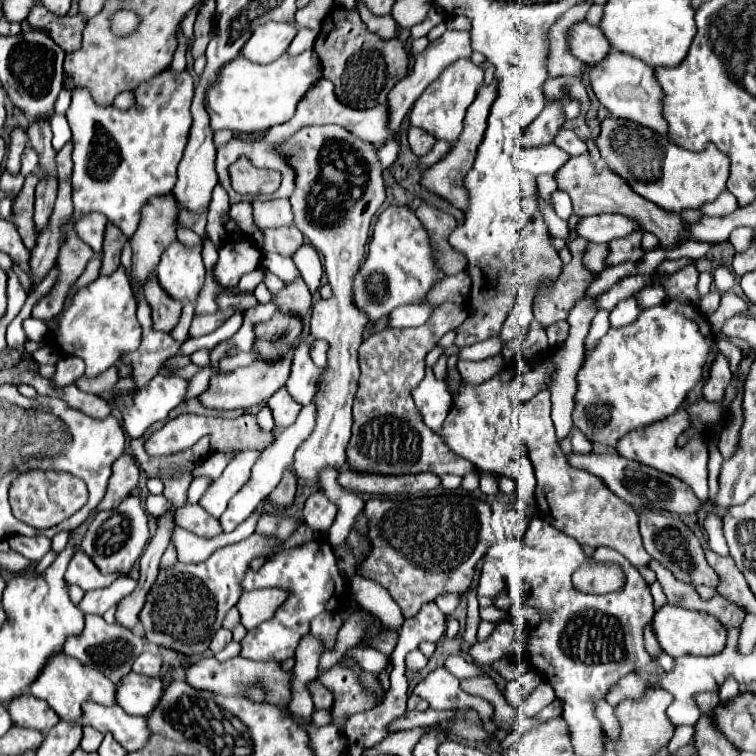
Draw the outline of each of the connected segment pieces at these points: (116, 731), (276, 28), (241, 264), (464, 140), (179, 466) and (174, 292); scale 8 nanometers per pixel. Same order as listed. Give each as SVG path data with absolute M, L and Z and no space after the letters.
M86 703L82 709L84 725L90 725L102 733L112 733L128 753L142 749L150 741L150 727L146 717L132 717L120 705L106 707L98 703Z
M264 23L252 33L242 55L256 63L272 63L286 53L286 47L292 43L296 33L298 27L292 23Z
M228 241L218 251L218 263L214 267L214 277L224 287L236 287L244 273L254 271L260 265L262 253L254 241Z
M492 83L488 87L480 87L474 103L468 107L468 113L466 113L466 119L464 119L464 131L458 137L458 141L454 143L452 151L442 161L438 161L430 169L426 169L424 177L422 177L422 185L426 189L442 195L444 199L448 199L454 207L458 207L462 211L466 211L466 207L468 207L468 191L464 189L464 177L466 177L466 171L470 171L470 167L474 163L474 155L478 151L478 145L484 139L486 119L488 119L488 113L490 113L490 105L494 103L494 95L496 95L496 83Z
M138 437L130 441L132 455L140 463L140 467L164 467L160 471L160 479L164 483L164 497L176 507L184 507L188 503L188 487L192 483L192 471L196 463L204 463L212 451L208 437L202 437L194 447L176 453L174 457L148 457L144 451L146 437Z
M178 239L162 253L156 269L164 291L176 301L196 301L204 285L202 245L186 247Z

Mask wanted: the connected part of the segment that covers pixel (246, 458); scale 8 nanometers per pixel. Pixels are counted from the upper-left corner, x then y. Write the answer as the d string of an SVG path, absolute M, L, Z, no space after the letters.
M248 449L248 451L242 451L240 455L236 455L228 463L224 473L206 489L206 493L202 495L202 499L198 503L204 505L204 509L212 517L218 519L226 511L228 501L238 493L238 489L246 483L246 479L250 479L250 469L258 461L260 453L262 451L258 451L258 449Z

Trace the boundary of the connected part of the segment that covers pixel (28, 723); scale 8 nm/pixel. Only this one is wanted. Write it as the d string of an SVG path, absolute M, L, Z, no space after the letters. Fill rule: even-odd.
M28 693L20 695L18 699L12 699L8 703L8 709L14 725L38 729L42 733L46 733L60 721L60 717L42 699L36 699Z

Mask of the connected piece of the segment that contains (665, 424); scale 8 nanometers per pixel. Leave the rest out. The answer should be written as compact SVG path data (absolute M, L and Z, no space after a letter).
M682 407L678 409L678 413L670 415L668 419L654 423L652 427L646 427L644 431L632 431L626 437L622 437L618 441L616 451L626 457L626 459L634 459L638 463L646 463L652 469L658 469L662 473L674 475L678 479L682 479L684 483L688 483L692 487L692 491L706 501L708 499L708 439L704 435L694 435L692 439L688 439L688 443L684 447L678 447L676 439L686 433L692 427L690 423L690 415L688 411Z

